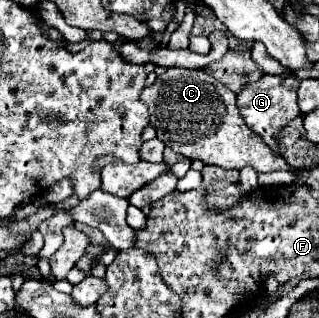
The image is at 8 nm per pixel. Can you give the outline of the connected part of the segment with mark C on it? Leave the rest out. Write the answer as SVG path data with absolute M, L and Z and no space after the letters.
M165 69L153 85L141 91L141 101L149 107L149 119L157 131L157 139L191 161L201 159L203 163L225 169L243 169L251 165L259 173L289 169L285 159L275 155L271 147L247 127L239 115L235 93L215 81L207 71Z

